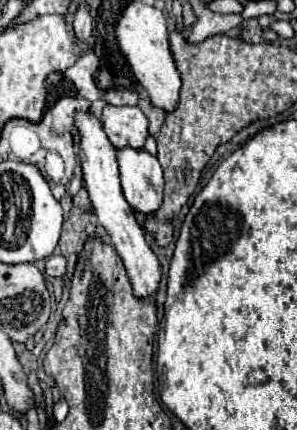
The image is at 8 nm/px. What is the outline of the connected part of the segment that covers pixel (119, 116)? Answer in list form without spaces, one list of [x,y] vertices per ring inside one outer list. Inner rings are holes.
[[[106,105],[102,123],[114,147],[142,147],[148,137],[148,119],[138,107]]]

